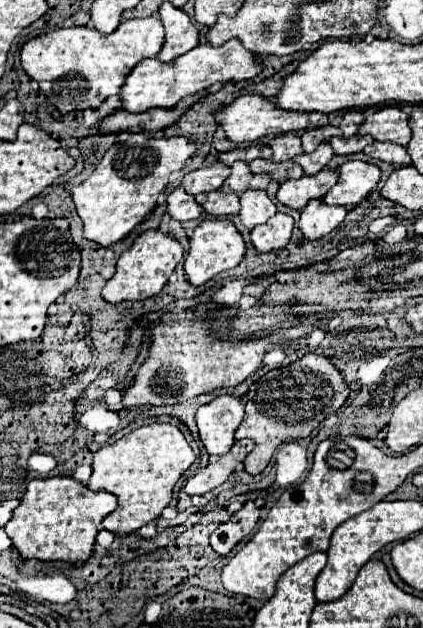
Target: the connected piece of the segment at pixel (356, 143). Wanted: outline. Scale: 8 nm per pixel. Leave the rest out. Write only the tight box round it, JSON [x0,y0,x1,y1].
[329,135,373,155]

